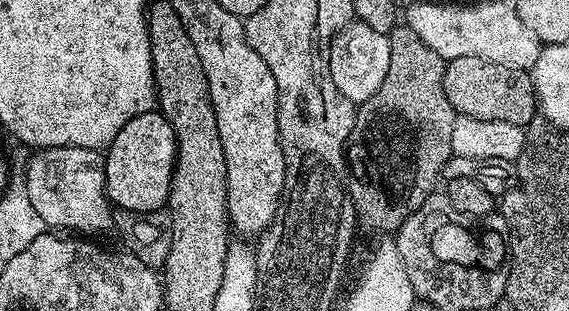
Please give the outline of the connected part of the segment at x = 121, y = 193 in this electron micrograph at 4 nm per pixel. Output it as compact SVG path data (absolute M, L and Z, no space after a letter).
M155 109L132 117L105 148L106 196L115 208L123 211L160 211L166 207L174 158L178 152L174 131L161 111Z

